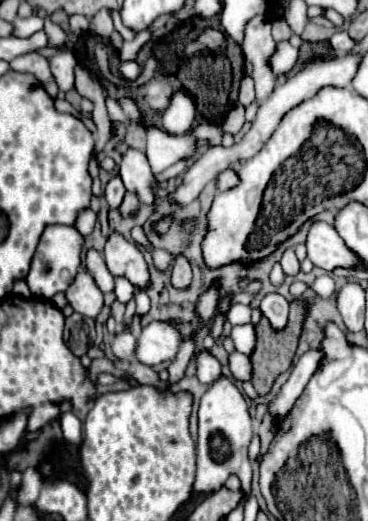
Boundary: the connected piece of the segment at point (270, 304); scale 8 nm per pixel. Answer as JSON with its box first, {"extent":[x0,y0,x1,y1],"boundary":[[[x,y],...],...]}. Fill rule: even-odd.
{"extent":[259,294,289,328],"boundary":[[[267,294],[261,304],[259,310],[265,318],[269,318],[269,322],[273,324],[273,328],[283,328],[287,324],[287,314],[289,314],[289,302],[281,296],[281,294]]]}

